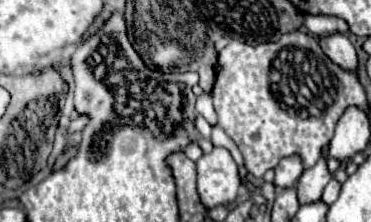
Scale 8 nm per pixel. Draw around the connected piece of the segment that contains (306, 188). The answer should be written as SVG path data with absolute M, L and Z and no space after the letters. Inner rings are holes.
M328 146L322 148L322 158L312 166L302 172L298 178L296 190L298 190L298 200L300 204L316 202L322 196L324 186L330 182L330 170L328 170Z

